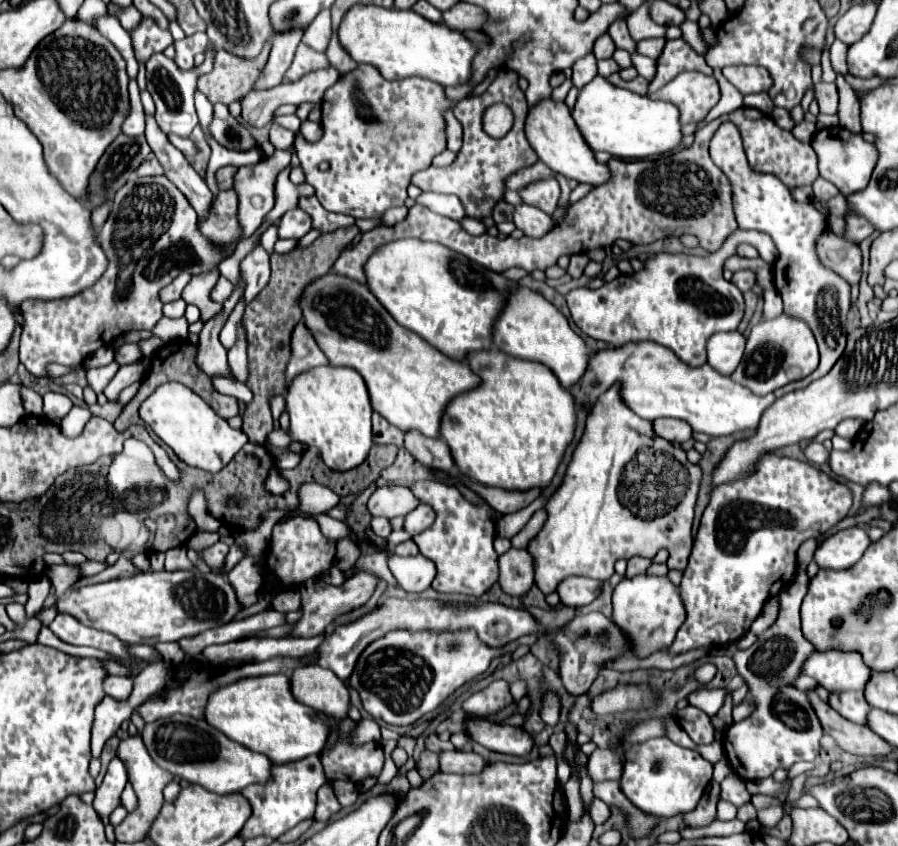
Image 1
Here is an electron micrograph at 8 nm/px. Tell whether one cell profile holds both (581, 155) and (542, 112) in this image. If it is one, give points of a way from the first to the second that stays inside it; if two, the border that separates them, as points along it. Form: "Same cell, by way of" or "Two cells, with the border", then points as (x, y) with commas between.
Same cell, by way of (560, 135)

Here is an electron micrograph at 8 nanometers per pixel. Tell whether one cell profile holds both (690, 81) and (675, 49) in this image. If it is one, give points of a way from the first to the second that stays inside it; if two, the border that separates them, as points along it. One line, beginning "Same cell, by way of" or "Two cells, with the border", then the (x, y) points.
Two cells, with the border (649, 93), (665, 86), (682, 72), (696, 71), (707, 75), (712, 74)

